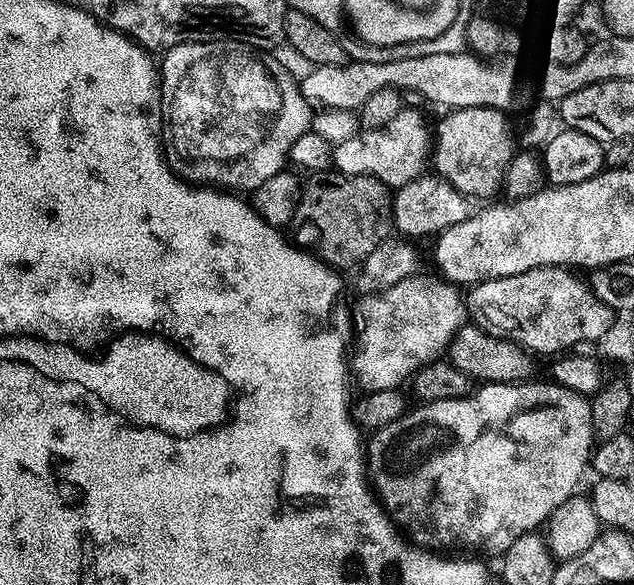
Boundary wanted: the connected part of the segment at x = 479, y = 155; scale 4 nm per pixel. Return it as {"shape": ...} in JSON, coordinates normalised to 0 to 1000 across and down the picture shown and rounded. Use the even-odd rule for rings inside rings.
{"shape":[[[740,183],[713,186],[683,221],[685,294],[738,338],[774,337],[795,321],[795,303],[815,260],[815,234],[806,229],[801,195],[790,186]]]}

